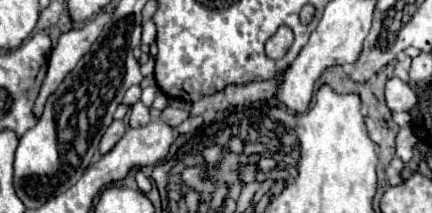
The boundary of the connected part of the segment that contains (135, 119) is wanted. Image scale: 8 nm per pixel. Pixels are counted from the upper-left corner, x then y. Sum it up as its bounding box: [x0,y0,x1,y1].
[129,102,151,128]

